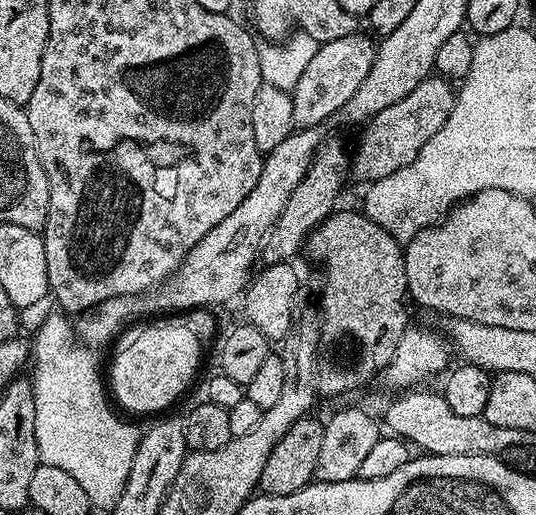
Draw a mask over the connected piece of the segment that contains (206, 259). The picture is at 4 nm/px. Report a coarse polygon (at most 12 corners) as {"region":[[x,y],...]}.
{"region":[[292,130],[261,178],[170,279],[74,321],[88,348],[132,322],[223,304],[246,289],[263,242],[323,145]]}

